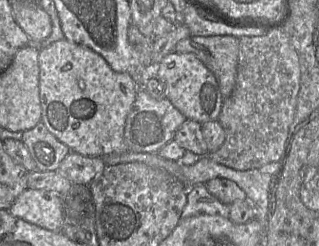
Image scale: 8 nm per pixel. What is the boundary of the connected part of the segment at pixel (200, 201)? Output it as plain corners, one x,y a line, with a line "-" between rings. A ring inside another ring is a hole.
205,184
190,186
187,203
181,215
181,219
199,214
219,215
229,218
230,205
222,203
213,196

